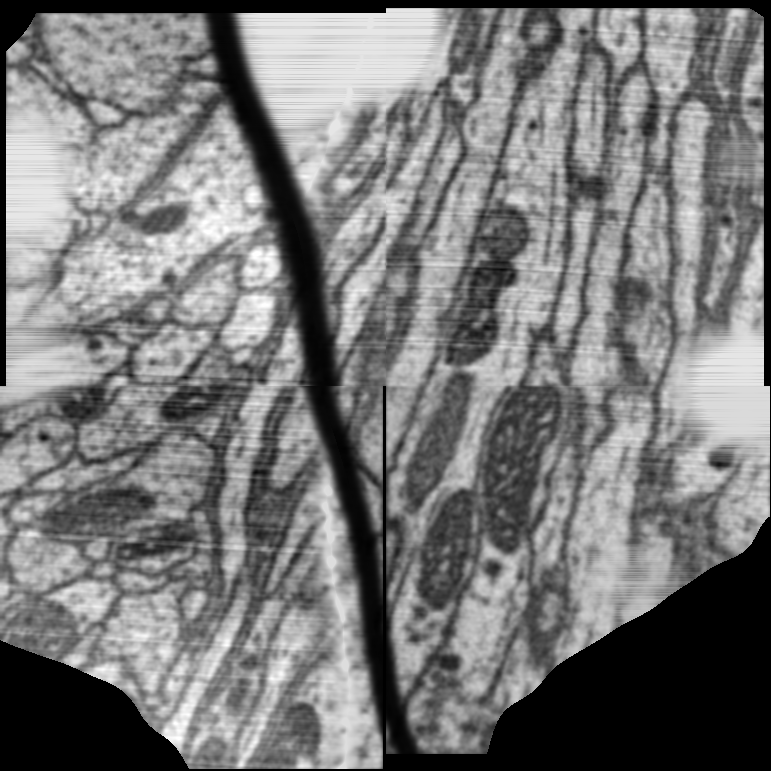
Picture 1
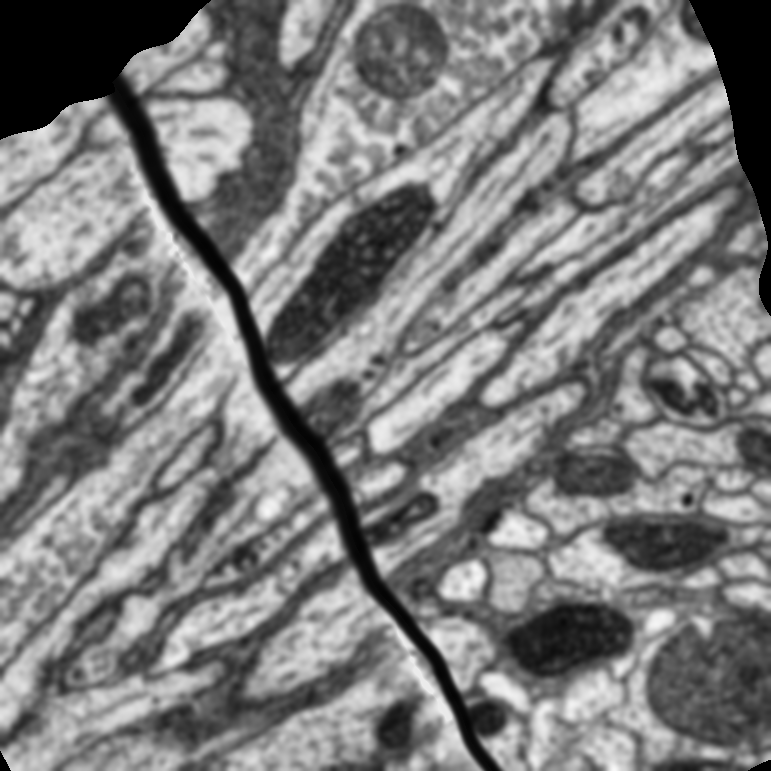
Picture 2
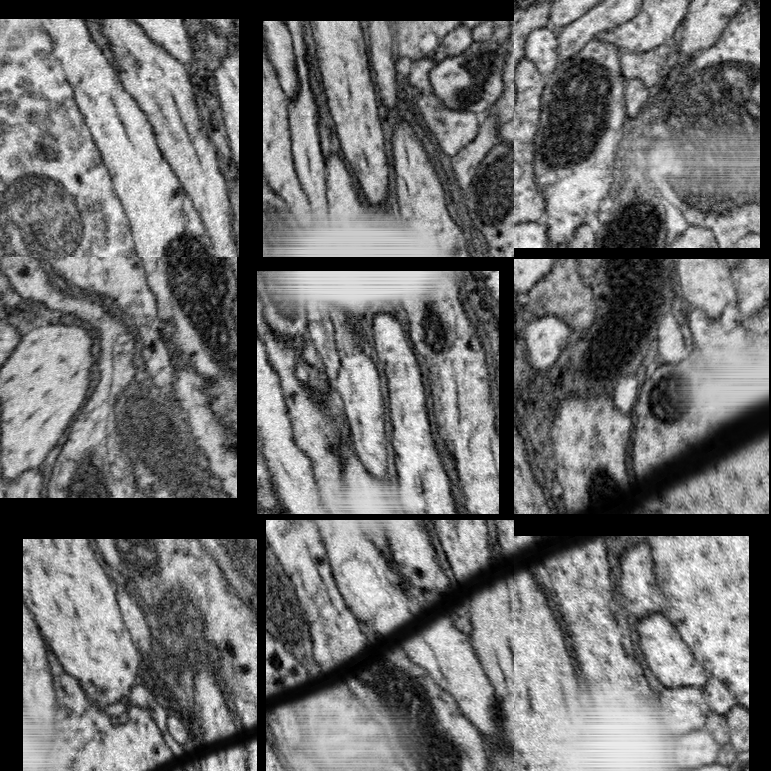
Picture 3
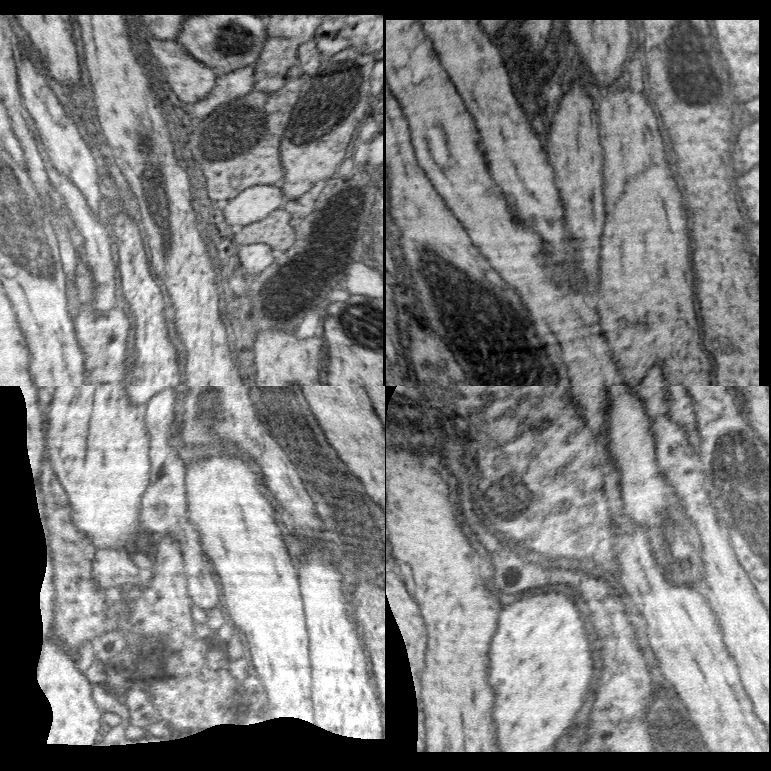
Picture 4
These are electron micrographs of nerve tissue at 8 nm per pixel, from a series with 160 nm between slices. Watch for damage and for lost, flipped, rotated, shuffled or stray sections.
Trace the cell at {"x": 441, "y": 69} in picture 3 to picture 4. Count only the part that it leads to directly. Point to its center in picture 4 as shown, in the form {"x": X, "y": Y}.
{"x": 230, "y": 41}

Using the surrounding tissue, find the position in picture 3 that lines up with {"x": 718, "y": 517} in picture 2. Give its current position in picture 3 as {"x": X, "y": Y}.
{"x": 560, "y": 81}

